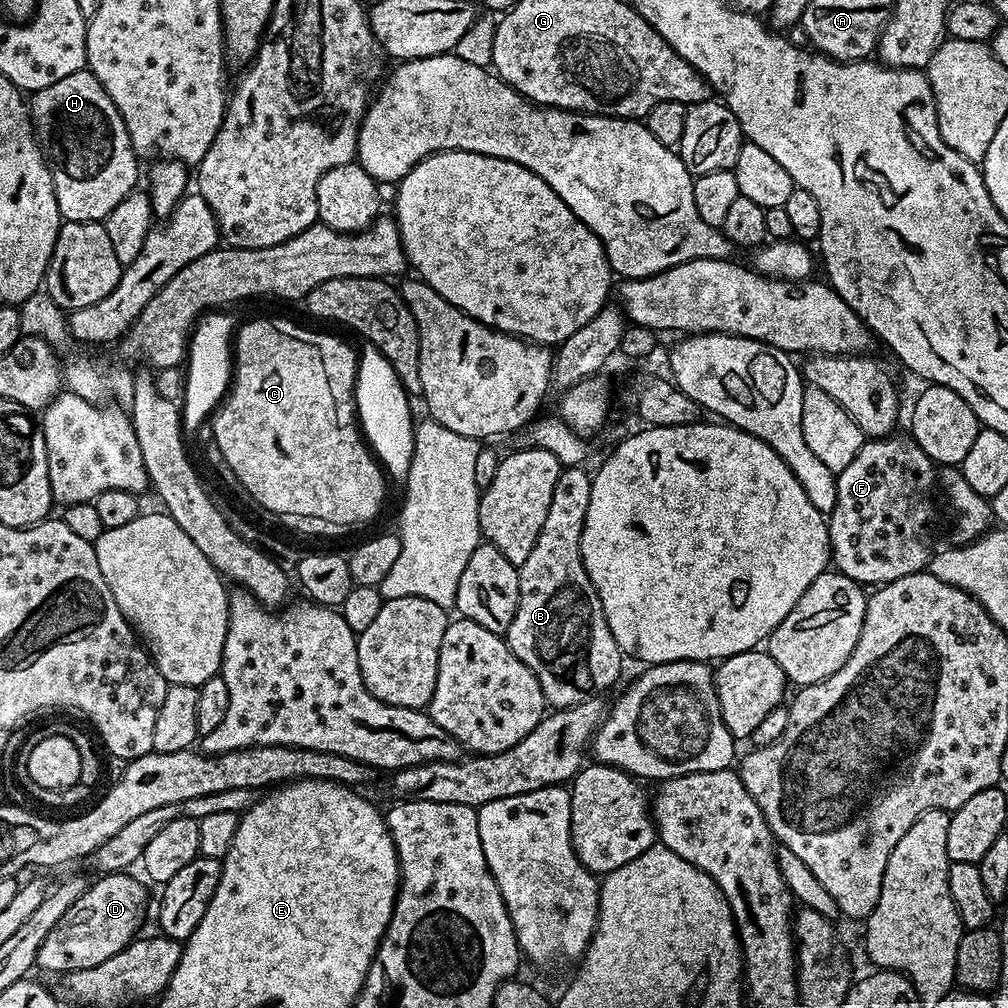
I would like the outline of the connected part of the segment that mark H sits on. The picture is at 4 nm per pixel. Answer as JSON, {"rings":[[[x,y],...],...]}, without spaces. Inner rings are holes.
{"rings":[[[81,70],[74,74],[66,74],[66,78],[58,78],[54,86],[46,86],[31,93],[30,119],[36,139],[40,141],[40,149],[44,151],[44,159],[48,161],[61,221],[103,222],[110,210],[114,210],[114,206],[118,206],[118,202],[122,202],[122,198],[126,198],[137,187],[138,157],[132,149],[126,122],[122,122],[118,106],[110,102],[110,94],[102,90],[102,82],[98,82],[98,78],[94,78],[92,72]]]}

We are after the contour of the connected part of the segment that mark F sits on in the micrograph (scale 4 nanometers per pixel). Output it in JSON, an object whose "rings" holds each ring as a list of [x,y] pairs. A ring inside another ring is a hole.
{"rings":[[[893,434],[891,436],[883,436],[877,440],[868,438],[858,450],[858,454],[854,454],[854,459],[850,461],[850,466],[846,466],[846,470],[836,473],[836,497],[834,498],[834,510],[827,513],[828,537],[832,543],[832,559],[835,571],[841,572],[846,578],[850,578],[855,584],[861,586],[879,586],[889,584],[898,578],[906,578],[906,574],[914,574],[915,572],[923,572],[929,567],[930,561],[934,555],[934,547],[932,548],[932,519],[936,516],[936,488],[938,489],[938,468],[931,458],[926,454],[926,450],[922,450],[922,446],[916,444],[916,440],[911,434]]]}

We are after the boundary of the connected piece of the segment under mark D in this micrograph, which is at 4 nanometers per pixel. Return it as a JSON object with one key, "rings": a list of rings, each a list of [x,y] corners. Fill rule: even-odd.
{"rings":[[[127,871],[110,872],[85,887],[82,898],[78,898],[78,902],[74,902],[74,906],[70,906],[70,910],[58,918],[58,926],[46,934],[46,942],[42,942],[42,950],[38,950],[36,959],[41,969],[44,967],[48,972],[61,974],[86,970],[106,962],[106,958],[114,958],[114,954],[137,939],[141,931],[140,919],[148,904],[148,892],[128,875],[132,874]]]}

